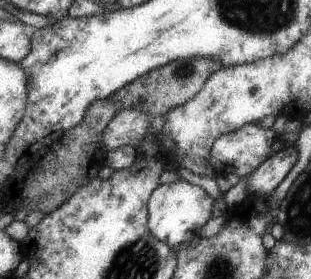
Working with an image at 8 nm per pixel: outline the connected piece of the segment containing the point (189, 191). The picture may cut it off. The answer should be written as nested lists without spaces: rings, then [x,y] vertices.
[[[177,180],[159,185],[152,192],[150,203],[147,205],[149,229],[154,237],[171,247],[196,242],[200,235],[199,231],[212,217],[212,203],[212,195],[192,182]]]

